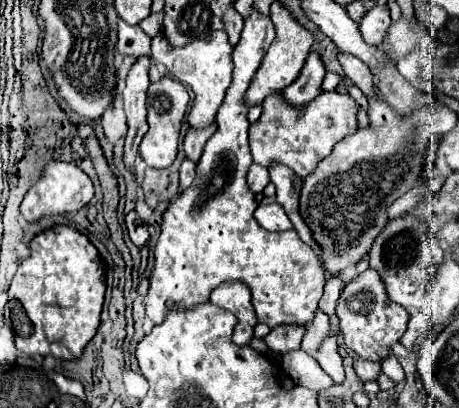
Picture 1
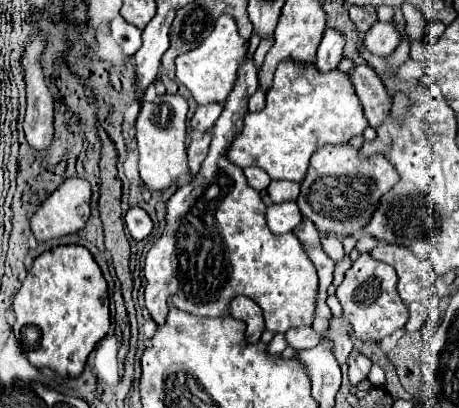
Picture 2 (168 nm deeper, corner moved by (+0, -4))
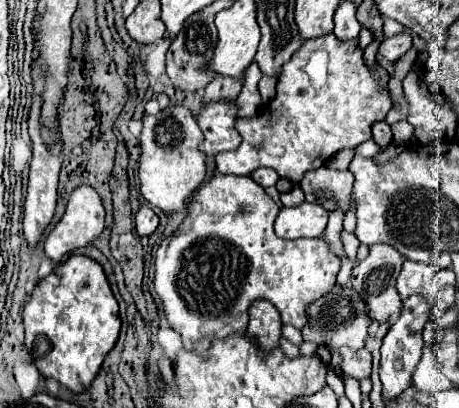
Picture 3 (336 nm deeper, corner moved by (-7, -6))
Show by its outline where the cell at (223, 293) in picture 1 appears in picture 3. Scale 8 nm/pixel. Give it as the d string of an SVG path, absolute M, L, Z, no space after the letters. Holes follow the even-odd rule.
M253 301L249 307L249 327L251 335L259 341L261 349L269 351L279 345L281 319L277 309L269 301Z

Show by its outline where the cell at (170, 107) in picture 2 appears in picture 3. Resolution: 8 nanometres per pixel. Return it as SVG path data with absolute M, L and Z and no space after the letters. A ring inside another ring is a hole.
M169 105L155 115L143 115L141 131L141 159L139 159L139 181L141 195L153 207L165 213L183 211L185 201L193 195L205 177L205 155L199 153L197 145L203 141L197 121L191 111L183 105Z

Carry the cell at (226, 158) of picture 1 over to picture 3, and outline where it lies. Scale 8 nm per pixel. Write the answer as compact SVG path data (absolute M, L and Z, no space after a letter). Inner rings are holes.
M215 175L207 181L187 203L187 217L183 225L159 245L155 255L155 291L163 303L165 317L175 329L187 351L205 355L207 347L217 337L233 333L245 333L247 307L255 299L271 301L285 325L297 329L307 323L307 309L335 287L335 277L341 269L341 261L329 253L321 239L279 239L273 231L275 217L279 213L277 203L259 187L251 177Z

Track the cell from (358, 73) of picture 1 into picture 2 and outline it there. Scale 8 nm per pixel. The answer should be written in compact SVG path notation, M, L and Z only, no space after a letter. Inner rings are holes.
M356 65L350 71L352 83L356 87L356 95L364 107L364 115L368 119L368 125L372 129L378 129L384 119L390 113L392 107L392 99L382 83L380 77L376 77L376 73L372 73L372 69L368 69L368 65Z

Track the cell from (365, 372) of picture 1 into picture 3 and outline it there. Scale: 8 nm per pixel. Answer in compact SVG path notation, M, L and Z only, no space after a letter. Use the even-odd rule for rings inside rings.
M363 347L359 351L343 349L343 373L353 379L363 379L371 375L371 353Z

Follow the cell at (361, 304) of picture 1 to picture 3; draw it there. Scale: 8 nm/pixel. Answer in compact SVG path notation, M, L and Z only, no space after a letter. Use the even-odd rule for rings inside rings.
M385 243L371 245L369 247L369 255L363 261L359 261L357 267L353 267L351 285L357 291L357 295L365 301L367 315L369 315L371 321L391 323L401 313L403 301L401 301L401 297L397 293L397 287L395 287L395 281L397 281L399 271L401 271L401 255L393 247L389 247Z

